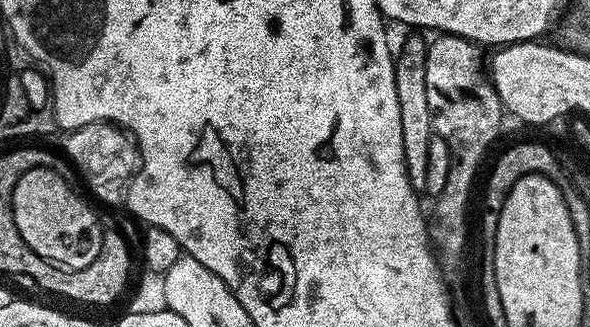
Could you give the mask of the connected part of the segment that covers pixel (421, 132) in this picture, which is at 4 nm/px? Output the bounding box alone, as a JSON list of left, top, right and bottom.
[394,33,435,193]

